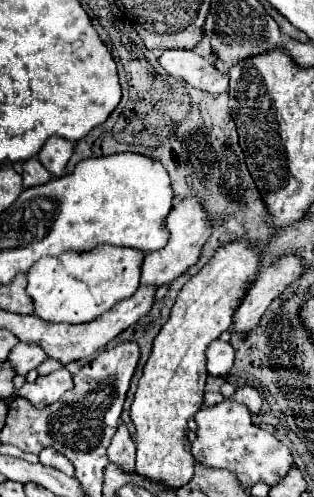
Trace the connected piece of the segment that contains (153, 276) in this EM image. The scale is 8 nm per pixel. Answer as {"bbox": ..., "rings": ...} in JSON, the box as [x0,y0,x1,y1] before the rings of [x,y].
{"bbox":[141,198,211,286],"rings":[[[183,198],[183,200],[175,200],[175,204],[173,204],[173,208],[167,216],[167,230],[171,234],[167,246],[157,250],[157,252],[149,252],[143,258],[141,286],[171,284],[187,268],[191,268],[199,260],[199,254],[201,254],[201,248],[203,248],[205,240],[211,236],[211,222],[209,222],[207,210],[203,208],[203,204],[197,198]]]}

